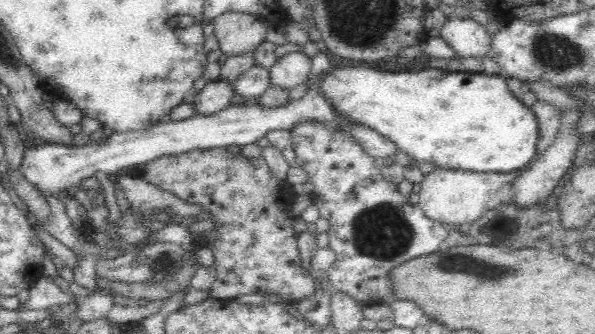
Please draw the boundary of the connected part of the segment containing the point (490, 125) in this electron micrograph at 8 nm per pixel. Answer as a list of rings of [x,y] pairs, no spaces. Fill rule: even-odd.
[[[347,68],[325,75],[321,88],[326,91],[330,102],[346,116],[369,124],[382,136],[390,138],[397,149],[403,150],[420,163],[433,163],[439,168],[511,173],[528,166],[540,152],[540,121],[532,106],[525,106],[513,94],[510,82],[503,74],[468,70],[441,72],[433,68],[391,74],[365,68]]]

